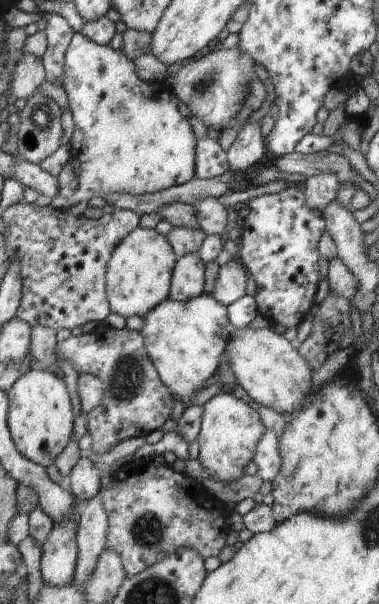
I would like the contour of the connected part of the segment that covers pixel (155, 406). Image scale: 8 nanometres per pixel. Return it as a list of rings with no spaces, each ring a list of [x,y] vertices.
[[[103,325],[87,334],[81,334],[77,337],[71,335],[62,342],[57,341],[56,356],[58,361],[61,357],[71,361],[79,376],[93,374],[105,385],[103,403],[88,416],[88,434],[93,440],[93,453],[102,454],[110,451],[109,449],[113,449],[113,446],[121,445],[122,441],[129,441],[131,437],[144,437],[151,431],[161,429],[165,421],[173,419],[173,397],[166,385],[160,380],[139,330],[135,331],[127,327],[117,329]]]

